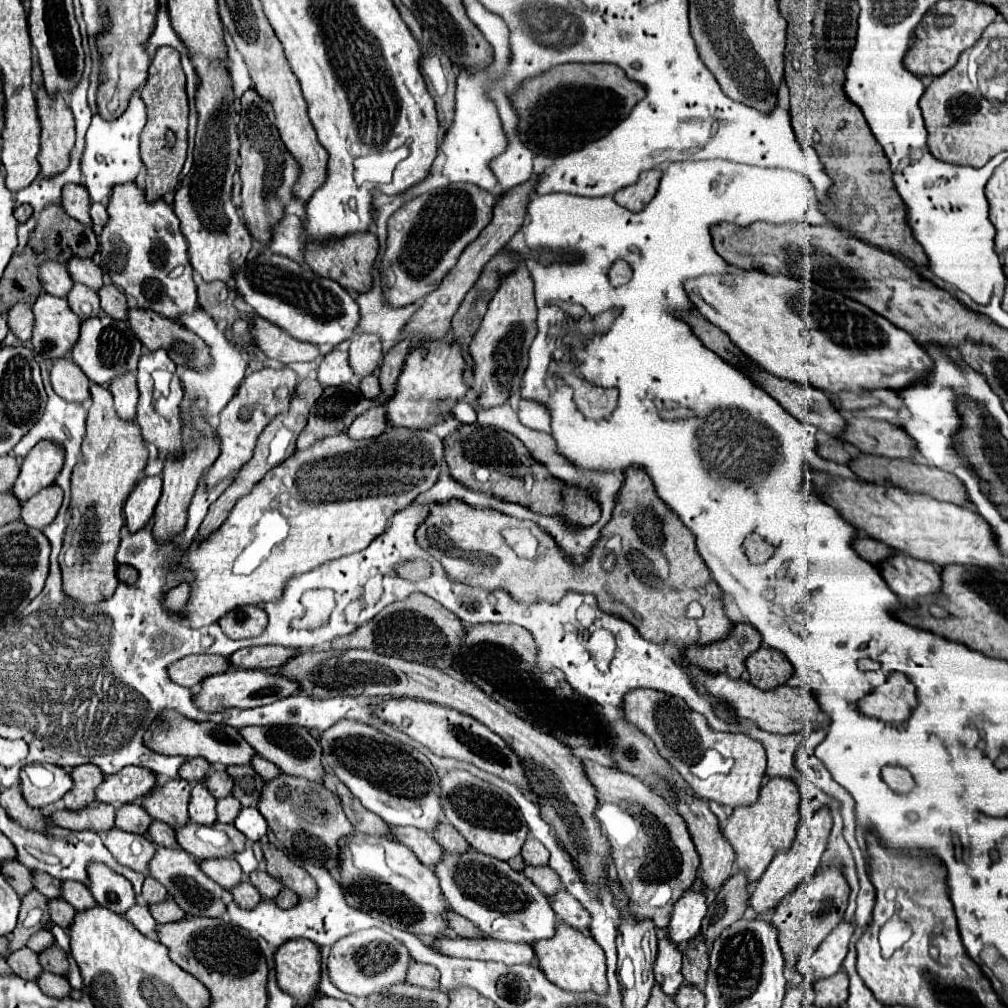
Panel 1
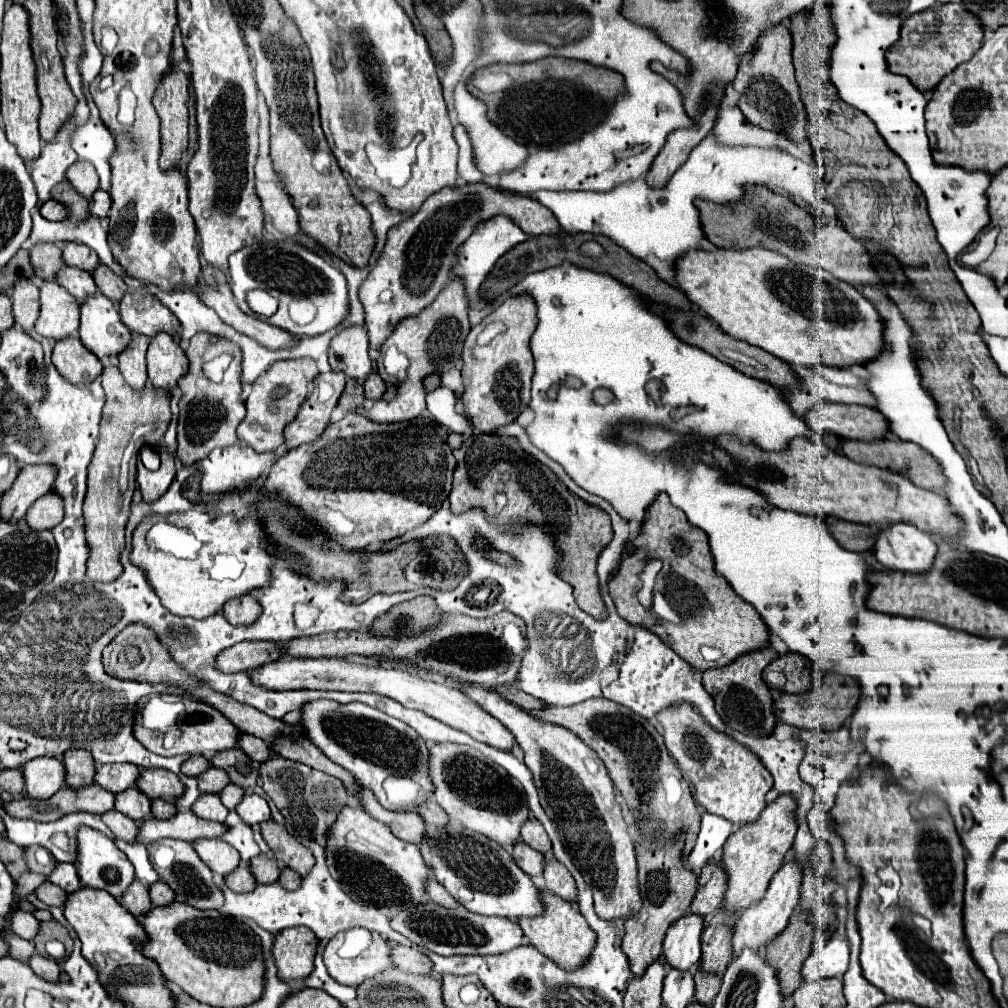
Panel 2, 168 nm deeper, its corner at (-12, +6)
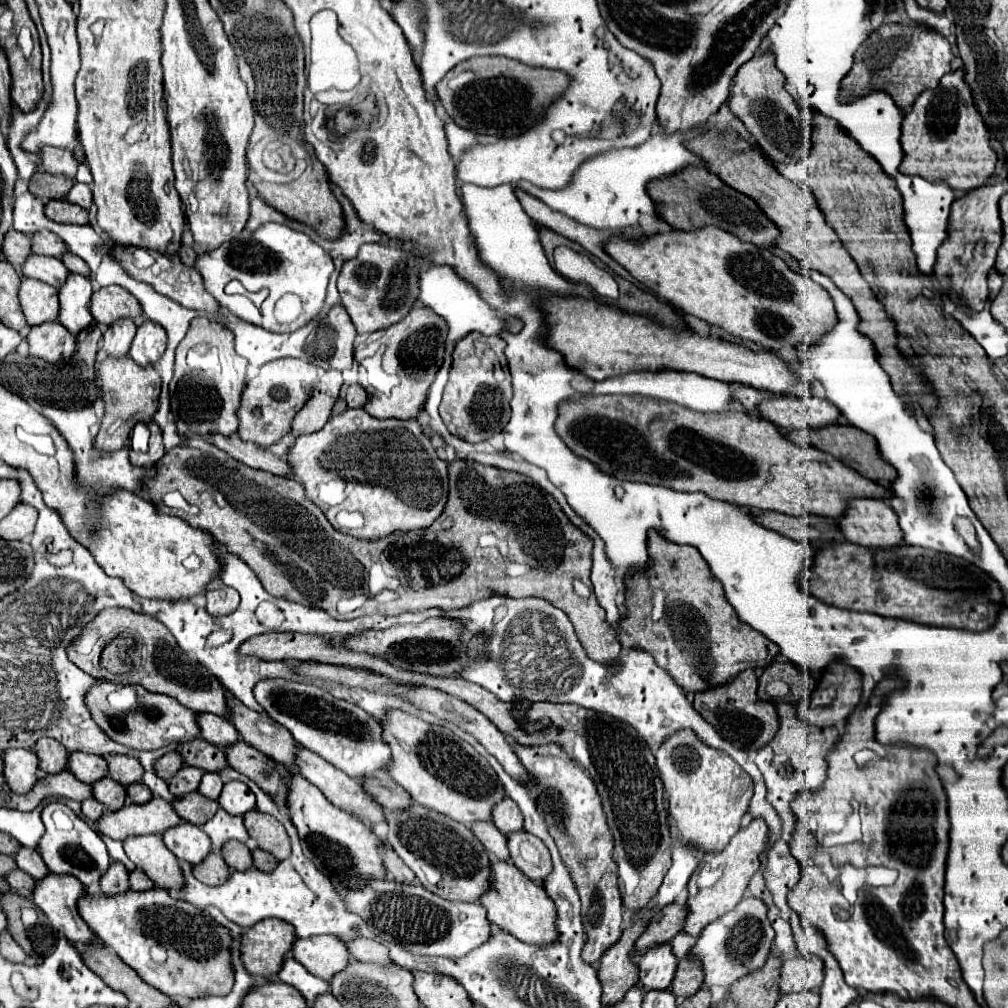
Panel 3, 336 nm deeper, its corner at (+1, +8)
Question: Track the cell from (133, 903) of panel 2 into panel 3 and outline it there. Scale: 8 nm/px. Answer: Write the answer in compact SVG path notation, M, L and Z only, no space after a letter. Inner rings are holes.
M112 862L106 874L102 874L100 888L104 894L110 894L110 896L128 890L128 870L120 862Z

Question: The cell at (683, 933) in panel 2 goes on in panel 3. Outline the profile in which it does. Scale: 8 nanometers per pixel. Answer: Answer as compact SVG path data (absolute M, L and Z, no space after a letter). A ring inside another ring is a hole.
M670 944L650 948L634 960L638 964L638 986L642 990L666 990L674 978L678 958L672 954Z

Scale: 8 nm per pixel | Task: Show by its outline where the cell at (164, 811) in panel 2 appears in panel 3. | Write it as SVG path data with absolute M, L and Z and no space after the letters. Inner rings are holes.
M134 782L134 784L126 786L126 794L128 794L128 800L134 802L134 804L144 804L152 798L152 792L142 782Z

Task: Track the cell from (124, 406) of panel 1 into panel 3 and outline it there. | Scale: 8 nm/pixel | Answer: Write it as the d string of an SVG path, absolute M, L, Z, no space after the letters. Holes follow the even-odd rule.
M126 318L126 320L118 320L112 322L108 326L108 330L104 332L104 344L102 348L110 354L110 356L126 356L130 350L130 344L134 340L136 334L136 324L134 320Z

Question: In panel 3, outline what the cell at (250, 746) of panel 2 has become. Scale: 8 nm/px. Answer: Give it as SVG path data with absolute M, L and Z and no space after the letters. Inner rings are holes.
M198 714L198 728L202 730L202 738L216 744L218 748L226 748L238 740L238 732L230 720L214 714Z

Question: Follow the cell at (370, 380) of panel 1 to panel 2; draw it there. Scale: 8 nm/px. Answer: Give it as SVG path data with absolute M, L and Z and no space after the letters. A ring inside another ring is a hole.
M373 372L373 374L369 374L367 378L365 378L365 396L369 398L369 400L379 400L381 396L383 396L383 392L387 390L387 384L385 384L385 380L377 374L377 372Z

